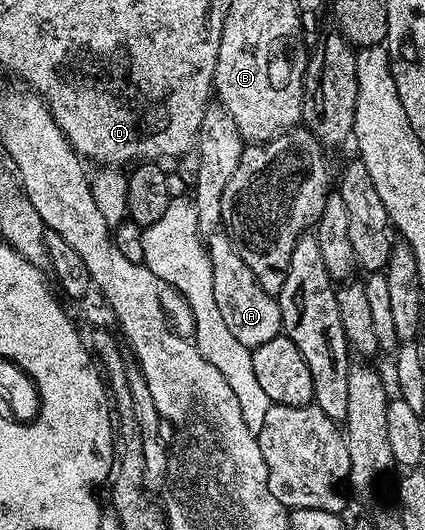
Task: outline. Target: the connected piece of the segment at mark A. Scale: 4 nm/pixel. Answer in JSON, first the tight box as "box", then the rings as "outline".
{"box":[205,231,283,350],"outline":[[[222,231],[210,234],[205,244],[213,267],[213,296],[217,298],[217,311],[221,311],[221,319],[225,319],[237,343],[245,343],[247,349],[253,350],[261,347],[261,343],[269,343],[269,339],[280,336],[283,324],[278,300],[265,292],[261,283],[257,283],[253,271],[245,267],[245,259],[237,255],[227,234]]]}

